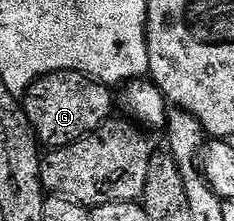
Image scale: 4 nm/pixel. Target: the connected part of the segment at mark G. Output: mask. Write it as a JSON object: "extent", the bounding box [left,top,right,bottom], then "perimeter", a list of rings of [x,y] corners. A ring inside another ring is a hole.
{"extent":[22,72,114,149],"perimeter":[[[51,72],[39,76],[22,97],[24,113],[34,126],[36,138],[49,149],[65,148],[89,136],[110,119],[114,112],[114,92],[84,72]]]}

